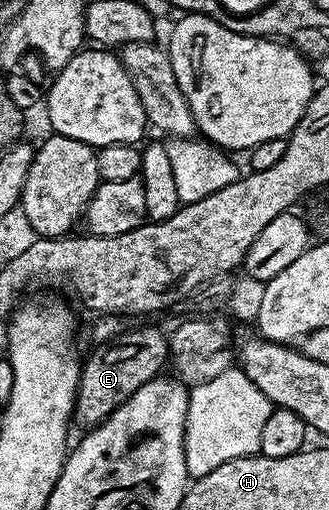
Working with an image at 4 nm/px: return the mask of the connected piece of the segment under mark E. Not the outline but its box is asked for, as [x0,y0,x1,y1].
[74,325,169,427]

